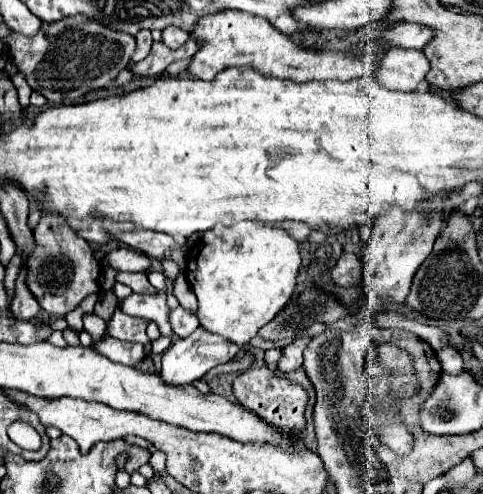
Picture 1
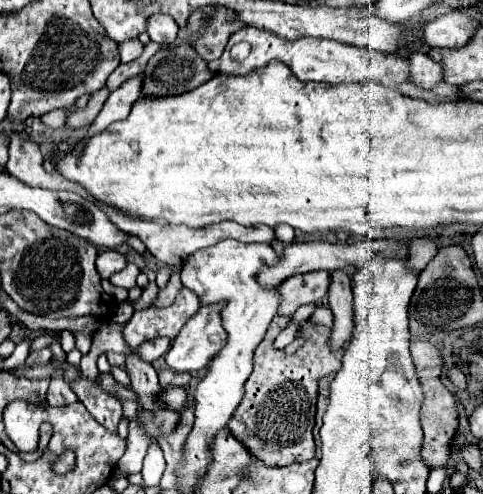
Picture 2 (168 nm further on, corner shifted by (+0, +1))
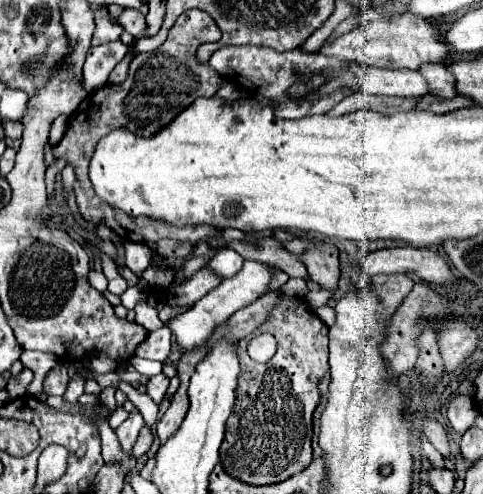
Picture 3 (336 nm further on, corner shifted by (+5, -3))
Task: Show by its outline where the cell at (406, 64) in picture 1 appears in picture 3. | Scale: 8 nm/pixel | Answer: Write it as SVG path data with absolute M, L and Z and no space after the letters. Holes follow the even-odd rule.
M426 63L426 65L420 67L420 73L428 79L432 95L438 95L438 97L444 97L444 99L452 99L454 95L458 95L456 93L456 79L448 71L446 65Z

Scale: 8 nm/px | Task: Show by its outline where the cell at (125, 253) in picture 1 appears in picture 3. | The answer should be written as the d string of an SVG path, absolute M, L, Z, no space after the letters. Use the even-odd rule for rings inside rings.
M90 271L88 283L90 283L90 287L94 287L100 293L104 293L106 291L106 285L108 285L108 281L106 281L106 277L104 277L102 271Z

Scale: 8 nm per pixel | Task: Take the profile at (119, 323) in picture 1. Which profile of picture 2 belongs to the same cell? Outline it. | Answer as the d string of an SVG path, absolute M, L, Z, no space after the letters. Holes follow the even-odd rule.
M183 287L173 305L135 311L133 317L123 325L123 339L129 347L135 347L135 341L147 341L153 337L175 339L187 319L199 311L199 307L201 303L197 295Z

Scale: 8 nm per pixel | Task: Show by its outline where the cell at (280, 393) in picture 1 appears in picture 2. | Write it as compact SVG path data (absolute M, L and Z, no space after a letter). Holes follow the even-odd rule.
M275 317L267 329L265 339L259 343L255 349L253 357L253 373L245 381L245 395L239 403L239 407L233 413L233 419L239 423L245 423L247 429L243 437L237 437L259 461L263 461L269 467L283 467L293 461L307 461L315 457L315 441L313 441L313 425L315 425L315 403L317 403L317 381L327 375L327 373L337 373L341 367L341 355L343 353L333 353L327 347L329 339L329 329L327 327L313 327L309 323L303 323L301 327L307 331L307 343L293 355L283 355L283 351L273 349L273 339L281 329L285 329L289 323L289 317Z

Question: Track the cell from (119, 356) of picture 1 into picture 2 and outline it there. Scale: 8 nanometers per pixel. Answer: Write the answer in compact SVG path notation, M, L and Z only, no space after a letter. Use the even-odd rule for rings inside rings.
M129 349L125 355L125 369L131 379L131 387L139 393L139 407L155 411L155 397L159 393L159 379L153 365L137 355L137 349Z

